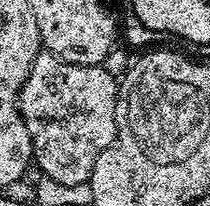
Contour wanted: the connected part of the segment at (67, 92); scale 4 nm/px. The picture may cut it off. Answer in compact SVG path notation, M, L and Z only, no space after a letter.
M46 52L39 53L33 60L33 64L29 68L29 76L25 80L25 84L19 90L19 114L23 118L25 128L31 137L31 153L33 155L34 165L39 165L39 174L49 180L57 180L57 184L69 184L76 186L77 184L88 184L91 180L91 173L97 164L97 156L101 156L101 152L105 152L105 148L109 148L115 142L115 133L117 132L117 100L119 99L119 82L108 72L104 66L82 66L81 64L69 64L65 60L61 60L55 54Z

